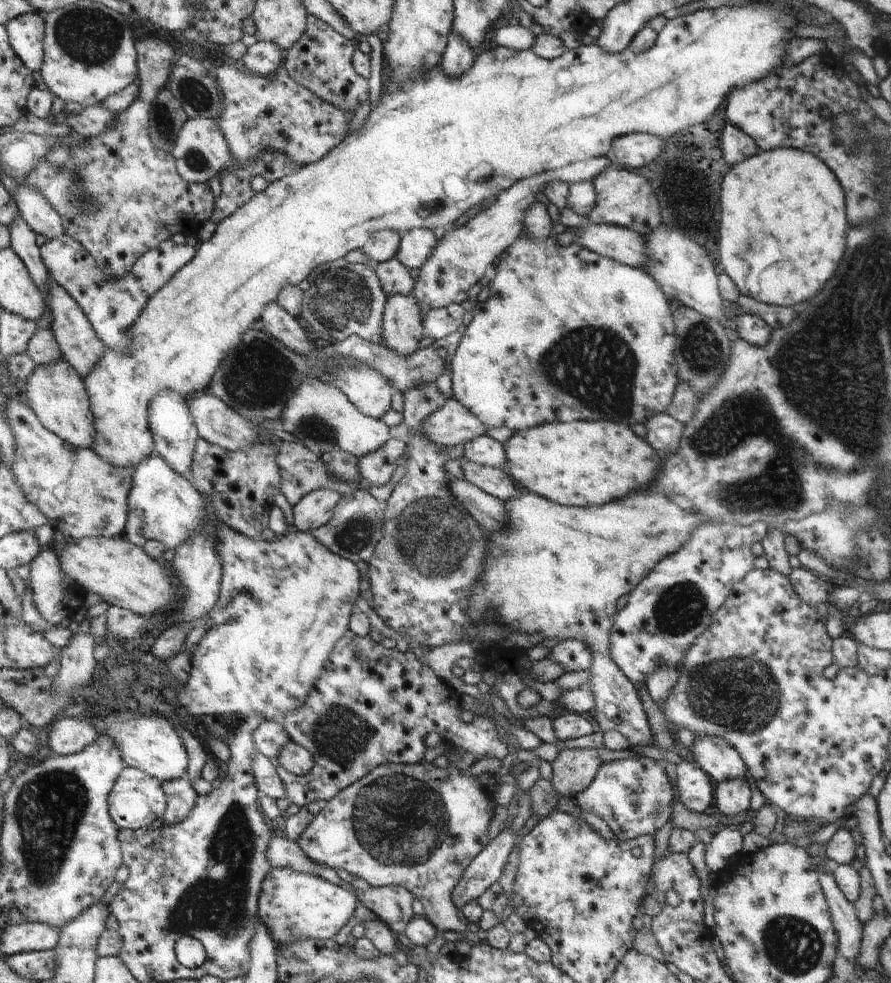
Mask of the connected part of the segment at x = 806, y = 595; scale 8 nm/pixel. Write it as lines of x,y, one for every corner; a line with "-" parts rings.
797,568
789,572
789,582
795,590
795,594
807,602
809,606
815,606
817,602
827,602
829,598
829,590
831,590
831,584
827,584
823,578
815,576
813,572
805,570
805,568

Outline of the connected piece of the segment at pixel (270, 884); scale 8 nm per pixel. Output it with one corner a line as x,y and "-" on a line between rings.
273,868
263,882
259,916
271,928
277,944
295,942
297,938
333,940
339,930
353,918
357,910
357,900
357,894
327,882
321,876
297,872
291,868

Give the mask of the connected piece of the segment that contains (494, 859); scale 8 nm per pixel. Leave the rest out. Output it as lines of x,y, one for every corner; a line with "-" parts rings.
523,792
523,796
519,796
519,798
521,798
521,800
519,800
519,810
517,810
517,816
515,816
513,824
511,824
511,828
503,828
501,834
497,834
497,836
485,846
485,850
483,850
479,856
473,858
473,864
465,868
465,872
463,872
461,880
459,880
457,890
453,892
453,902
455,902
455,906
457,906
459,910
463,910
471,900
479,900
479,898
481,898
493,884
497,884
497,880
503,876
503,868
507,866
507,860
509,860
509,856
513,854
515,840
519,838
519,836
517,836
517,830
521,830
521,828
525,826
525,822
529,820
529,816
531,816
531,798
529,798
529,794

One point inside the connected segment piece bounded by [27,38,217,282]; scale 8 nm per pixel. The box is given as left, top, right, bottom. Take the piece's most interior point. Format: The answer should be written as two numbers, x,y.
143,199

